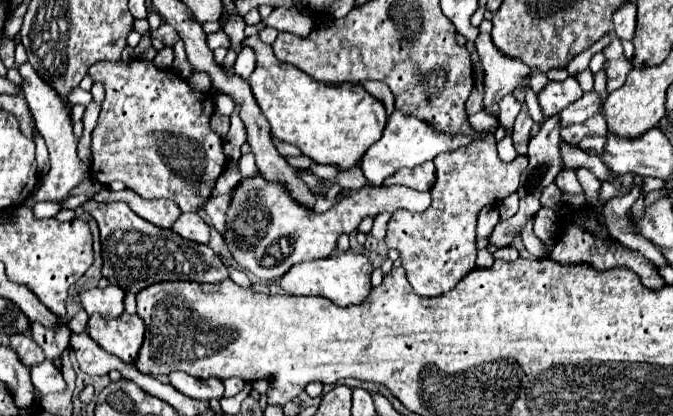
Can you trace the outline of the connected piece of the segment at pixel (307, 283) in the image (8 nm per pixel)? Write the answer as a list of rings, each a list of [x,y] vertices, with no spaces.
[[[342,252],[334,254],[324,260],[310,260],[302,264],[294,264],[282,278],[278,278],[278,286],[290,294],[290,296],[324,296],[330,298],[338,306],[350,306],[360,304],[366,300],[370,292],[370,274],[372,274],[372,262],[362,254]]]

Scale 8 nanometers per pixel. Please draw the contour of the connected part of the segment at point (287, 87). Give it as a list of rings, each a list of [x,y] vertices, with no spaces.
[[[244,40],[244,46],[252,46],[256,52],[256,70],[248,78],[254,98],[272,126],[272,136],[294,144],[304,156],[310,156],[318,164],[336,164],[340,170],[360,164],[366,148],[370,148],[382,128],[386,126],[384,104],[368,94],[360,84],[324,84],[310,78],[300,68],[280,62],[272,46],[254,40]]]

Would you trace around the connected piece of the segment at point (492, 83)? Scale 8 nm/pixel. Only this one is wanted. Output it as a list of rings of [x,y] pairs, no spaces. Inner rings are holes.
[[[478,34],[476,48],[486,74],[484,110],[490,114],[498,114],[498,100],[514,92],[514,88],[520,88],[522,82],[528,82],[530,68],[518,58],[502,56],[502,52],[498,52],[498,48],[494,46],[490,34]]]

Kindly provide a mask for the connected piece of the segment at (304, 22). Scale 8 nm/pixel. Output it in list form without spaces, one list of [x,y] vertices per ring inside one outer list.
[[[295,6],[289,9],[279,7],[274,8],[264,23],[279,32],[292,32],[299,36],[308,36],[314,26],[314,19]]]

